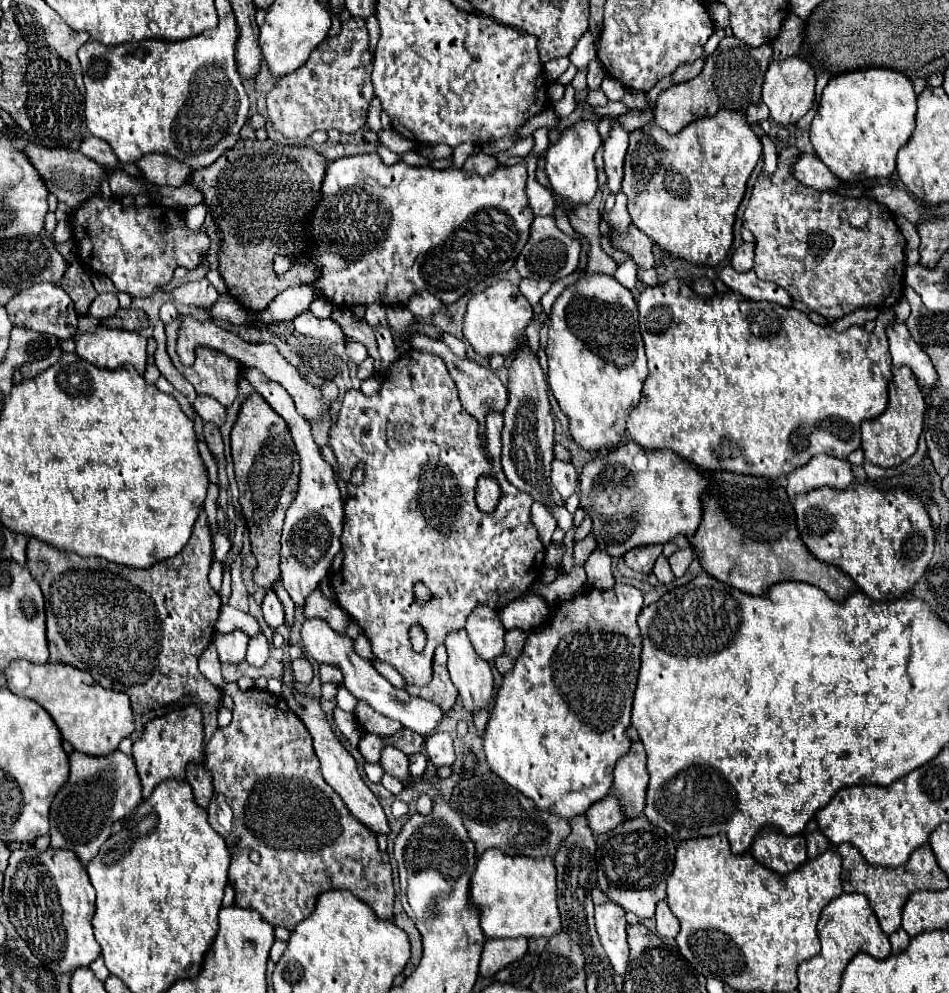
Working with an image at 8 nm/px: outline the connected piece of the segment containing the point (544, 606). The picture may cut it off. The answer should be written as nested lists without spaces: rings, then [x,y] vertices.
[[[530,591],[522,599],[518,599],[518,603],[510,603],[510,607],[504,607],[500,611],[500,621],[504,629],[534,631],[546,623],[548,615],[548,603]]]

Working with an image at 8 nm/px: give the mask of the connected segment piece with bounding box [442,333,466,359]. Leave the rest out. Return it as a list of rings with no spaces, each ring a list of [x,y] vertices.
[[[444,333],[444,335],[442,335],[442,341],[444,341],[452,351],[454,351],[454,355],[458,355],[458,357],[464,357],[464,359],[466,359],[466,347],[464,347],[464,343],[462,343],[458,337]]]

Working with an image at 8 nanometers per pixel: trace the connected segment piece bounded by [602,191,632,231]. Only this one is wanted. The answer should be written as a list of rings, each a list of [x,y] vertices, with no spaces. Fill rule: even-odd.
[[[622,191],[616,193],[616,207],[610,213],[602,213],[602,217],[610,223],[612,229],[620,229],[620,231],[628,229],[628,225],[632,221],[628,215],[628,209],[626,209],[626,195],[622,195]]]

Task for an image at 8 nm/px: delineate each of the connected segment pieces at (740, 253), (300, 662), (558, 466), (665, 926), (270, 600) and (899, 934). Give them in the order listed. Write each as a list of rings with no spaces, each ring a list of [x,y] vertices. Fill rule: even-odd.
[[[742,243],[742,245],[734,251],[730,263],[732,263],[732,267],[734,267],[736,271],[740,271],[740,273],[750,271],[752,265],[754,265],[754,245],[752,245],[752,243]]]
[[[300,657],[300,659],[294,659],[292,661],[292,667],[294,667],[294,677],[300,685],[308,685],[310,679],[312,679],[312,663],[306,659],[306,657]]]
[[[554,459],[552,461],[552,483],[558,489],[558,493],[562,495],[562,499],[568,499],[578,487],[578,473],[576,473],[574,465]]]
[[[666,901],[658,903],[656,907],[656,933],[660,937],[668,937],[668,939],[674,939],[680,931],[680,921],[670,913],[670,907]]]
[[[272,589],[264,597],[262,611],[264,611],[266,623],[270,623],[272,629],[276,629],[276,627],[280,627],[284,623],[284,607],[282,607],[282,601],[278,599],[278,595]]]
[[[900,927],[898,931],[894,931],[894,933],[890,935],[890,943],[892,943],[892,955],[898,955],[898,953],[902,953],[902,951],[908,947],[910,935]]]

